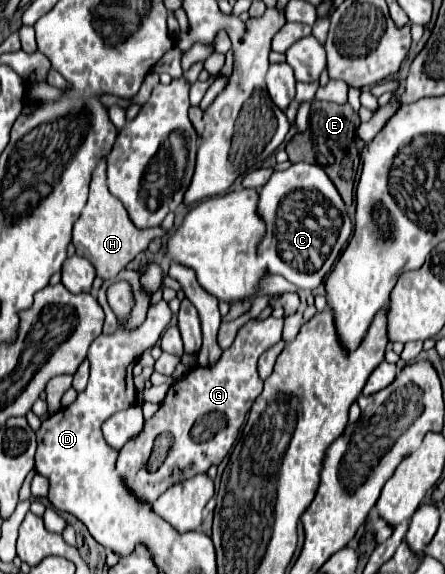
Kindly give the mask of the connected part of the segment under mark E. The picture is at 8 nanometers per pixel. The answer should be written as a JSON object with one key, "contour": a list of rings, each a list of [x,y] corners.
{"contour":[[[313,101],[307,129],[303,133],[295,133],[285,147],[291,163],[299,163],[303,157],[305,161],[311,161],[323,167],[323,171],[335,183],[337,191],[341,193],[347,205],[353,203],[355,175],[359,169],[361,149],[365,147],[365,143],[355,135],[357,127],[359,127],[359,113],[349,103],[339,105],[339,103],[329,103],[329,101]]]}

